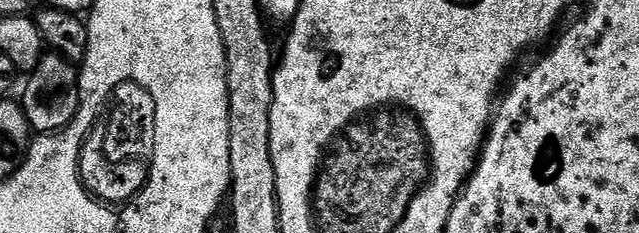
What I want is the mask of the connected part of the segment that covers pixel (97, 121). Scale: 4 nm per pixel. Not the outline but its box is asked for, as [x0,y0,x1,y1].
[75,79,158,210]

